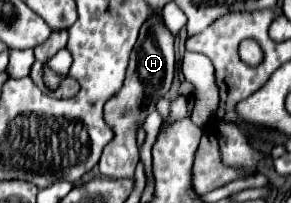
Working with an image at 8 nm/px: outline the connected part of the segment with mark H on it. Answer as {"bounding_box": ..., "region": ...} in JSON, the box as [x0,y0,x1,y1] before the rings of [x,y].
{"bounding_box":[100,17,174,179],"region":[[[156,17],[152,21],[146,21],[140,29],[140,37],[130,53],[128,69],[124,85],[118,93],[114,93],[106,105],[104,105],[104,119],[114,131],[112,141],[104,147],[102,159],[100,159],[100,173],[114,177],[114,179],[126,179],[134,177],[134,167],[138,163],[138,129],[142,127],[144,119],[156,111],[156,103],[166,97],[170,85],[174,79],[174,37],[166,27],[158,23]]]}

